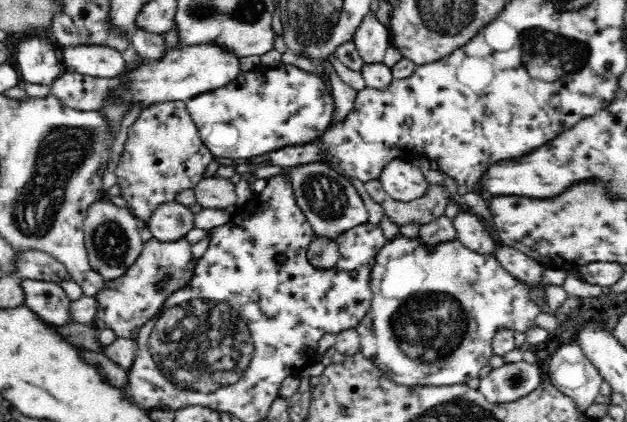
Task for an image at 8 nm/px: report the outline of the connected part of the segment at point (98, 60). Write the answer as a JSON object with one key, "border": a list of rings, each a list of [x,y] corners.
{"border":[[[76,44],[62,50],[63,69],[94,78],[114,78],[126,69],[122,52],[96,44]]]}

